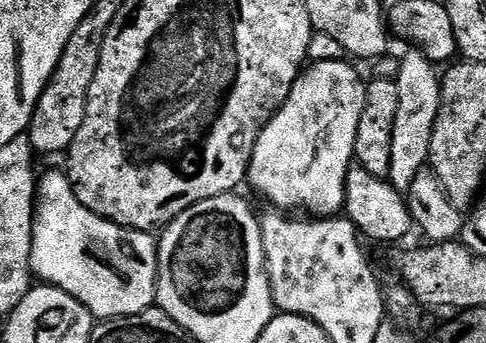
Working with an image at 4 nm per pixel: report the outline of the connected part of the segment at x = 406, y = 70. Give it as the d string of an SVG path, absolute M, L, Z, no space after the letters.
M412 50L399 57L396 75L396 113L390 140L390 170L387 181L405 194L414 186L414 178L429 167L431 139L442 102L442 76L437 65L424 57L423 51Z

